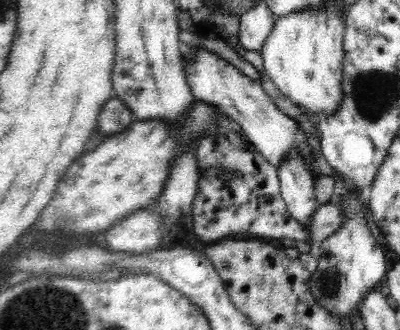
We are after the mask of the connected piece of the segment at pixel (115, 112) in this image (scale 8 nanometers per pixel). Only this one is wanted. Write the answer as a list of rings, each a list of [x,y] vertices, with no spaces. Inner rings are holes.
[[[111,96],[103,104],[98,117],[96,132],[104,137],[122,133],[134,122],[131,110],[117,96]]]

